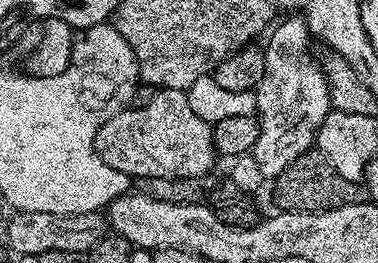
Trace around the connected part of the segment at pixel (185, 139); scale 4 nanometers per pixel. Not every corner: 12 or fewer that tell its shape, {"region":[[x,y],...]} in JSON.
{"region":[[157,90],[96,134],[137,180],[198,178],[218,162],[213,124]]}

